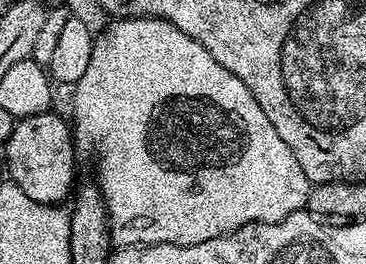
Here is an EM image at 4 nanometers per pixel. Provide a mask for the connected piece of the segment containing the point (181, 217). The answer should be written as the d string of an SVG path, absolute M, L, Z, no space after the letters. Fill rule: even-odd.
M152 17L118 18L105 33L103 39L98 38L93 45L91 65L83 77L75 84L77 100L73 103L73 119L71 130L76 146L85 151L97 154L96 186L101 188L101 196L105 198L105 208L109 214L109 237L118 248L136 247L151 243L174 243L175 245L199 245L203 241L211 241L215 237L223 237L235 229L248 223L274 223L283 221L291 213L302 210L309 202L310 182L299 169L299 161L295 161L295 153L287 149L283 137L275 133L275 125L267 121L267 113L259 109L259 101L251 97L251 89L235 77L199 41L187 37L183 29L175 29L162 19Z

